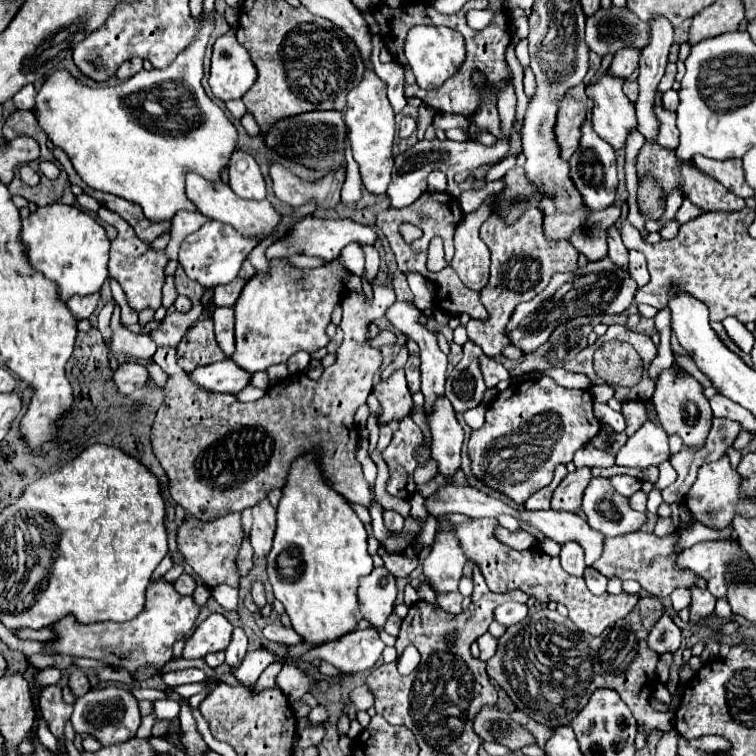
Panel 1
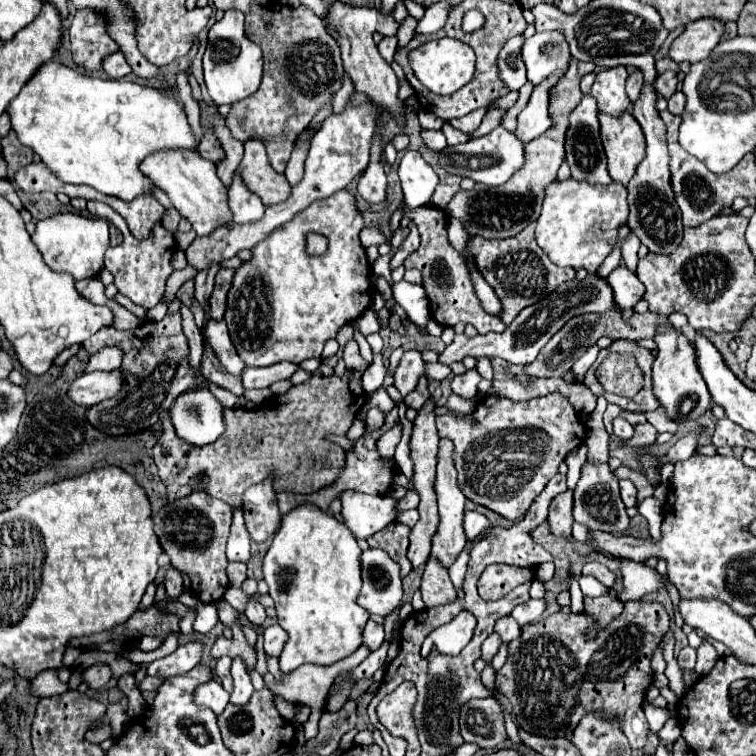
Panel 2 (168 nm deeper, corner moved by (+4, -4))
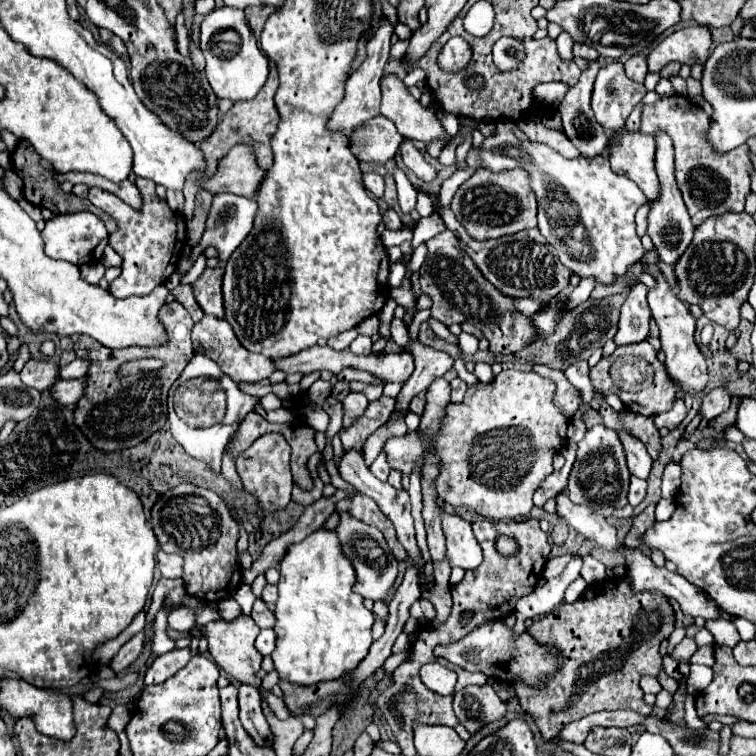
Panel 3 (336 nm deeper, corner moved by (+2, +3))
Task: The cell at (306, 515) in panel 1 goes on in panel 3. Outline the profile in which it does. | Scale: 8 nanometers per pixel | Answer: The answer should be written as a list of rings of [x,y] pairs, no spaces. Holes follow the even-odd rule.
[[[319,528],[305,540],[291,544],[279,562],[279,600],[275,604],[275,634],[277,646],[271,654],[279,678],[293,684],[317,684],[323,680],[337,680],[347,670],[353,670],[367,654],[371,646],[371,626],[375,622],[373,612],[363,606],[363,598],[353,592],[355,568],[347,556],[343,556],[335,530]]]

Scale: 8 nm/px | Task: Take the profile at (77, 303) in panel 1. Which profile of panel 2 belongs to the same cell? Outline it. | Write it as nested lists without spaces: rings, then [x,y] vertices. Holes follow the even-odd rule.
[[[99,277],[77,281],[75,287],[77,287],[77,291],[79,291],[81,295],[85,295],[85,299],[89,299],[89,301],[93,301],[93,303],[111,303],[111,301],[105,297],[105,293],[103,293],[105,287],[103,287],[103,283],[101,283]]]

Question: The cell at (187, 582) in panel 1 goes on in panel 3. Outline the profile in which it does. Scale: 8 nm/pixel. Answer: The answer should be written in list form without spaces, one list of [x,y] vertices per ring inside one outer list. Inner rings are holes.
[[[159,550],[157,562],[159,562],[159,570],[165,578],[181,578],[183,576],[183,558],[181,556]]]

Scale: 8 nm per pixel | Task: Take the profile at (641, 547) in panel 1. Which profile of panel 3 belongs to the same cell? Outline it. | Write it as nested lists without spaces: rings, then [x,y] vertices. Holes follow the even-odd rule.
[[[583,556],[583,568],[581,568],[581,576],[587,584],[595,584],[599,580],[605,580],[605,566],[595,560],[593,556]]]

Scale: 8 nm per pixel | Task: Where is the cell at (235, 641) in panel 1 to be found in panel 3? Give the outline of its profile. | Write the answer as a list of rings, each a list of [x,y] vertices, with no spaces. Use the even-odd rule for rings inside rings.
[[[239,684],[239,720],[255,744],[271,746],[273,734],[261,712],[261,696],[251,684]]]

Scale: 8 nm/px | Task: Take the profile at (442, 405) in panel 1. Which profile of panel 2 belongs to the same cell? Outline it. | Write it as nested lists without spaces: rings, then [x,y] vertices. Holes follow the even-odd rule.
[[[449,439],[439,441],[439,457],[437,457],[437,481],[435,481],[435,493],[437,493],[437,505],[439,505],[439,529],[433,535],[433,549],[431,555],[435,555],[445,567],[451,567],[461,549],[465,547],[465,533],[463,533],[463,507],[465,507],[465,495],[461,495],[457,487],[457,473],[451,461],[453,443]]]

